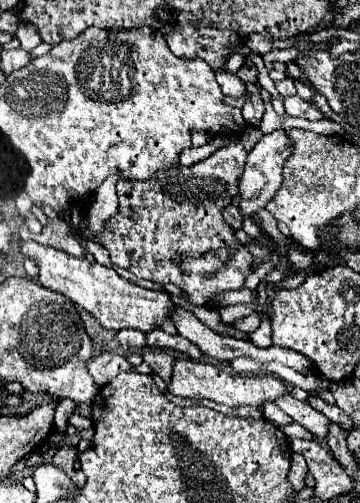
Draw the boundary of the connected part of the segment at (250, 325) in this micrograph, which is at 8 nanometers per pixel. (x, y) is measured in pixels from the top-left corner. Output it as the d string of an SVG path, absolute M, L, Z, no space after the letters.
M254 312L248 317L238 320L235 323L231 324L231 326L241 330L244 333L251 333L255 331L261 323L261 318L258 315L258 312Z

